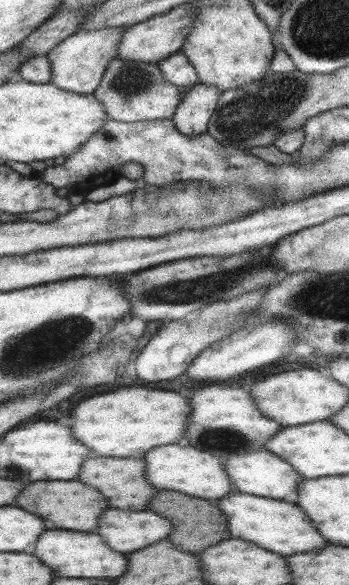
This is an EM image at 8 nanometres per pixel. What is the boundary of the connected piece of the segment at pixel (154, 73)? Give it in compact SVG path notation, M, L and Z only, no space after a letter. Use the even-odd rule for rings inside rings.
M116 57L111 61L108 73L104 76L96 95L104 103L109 119L135 123L136 121L172 119L185 91L184 87L178 87L164 77L158 63L126 61Z

